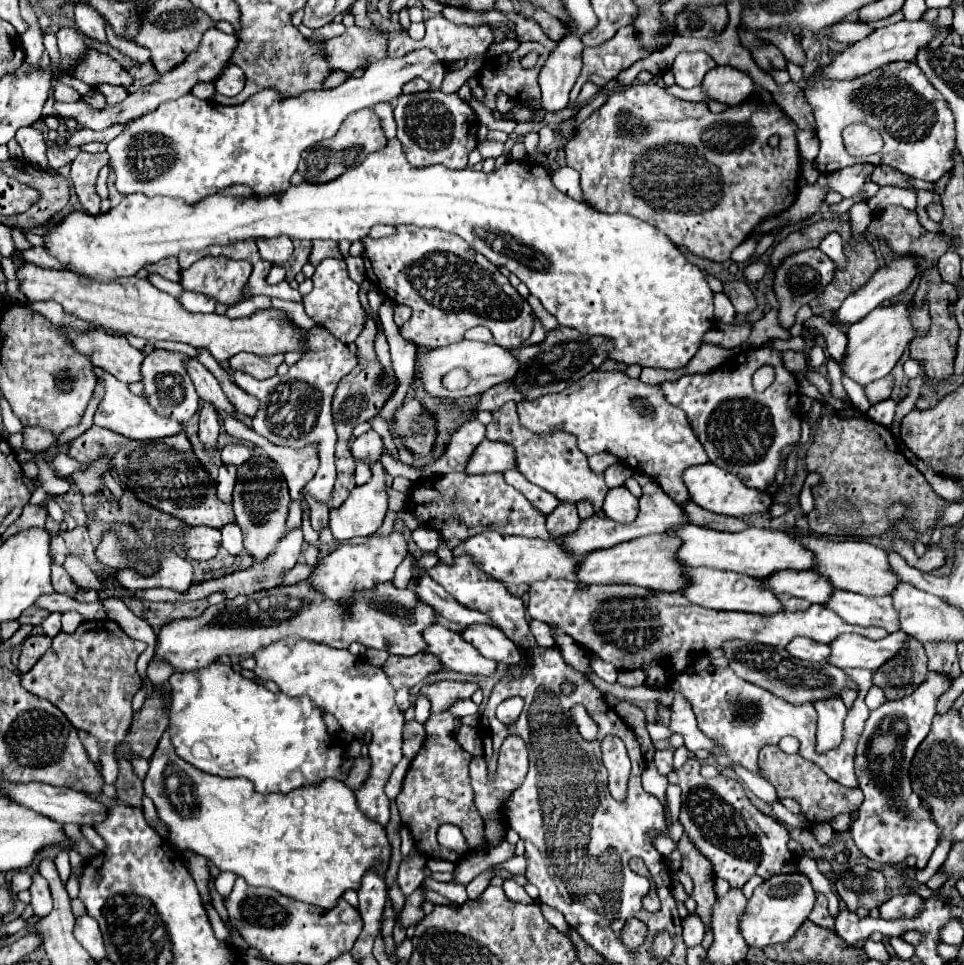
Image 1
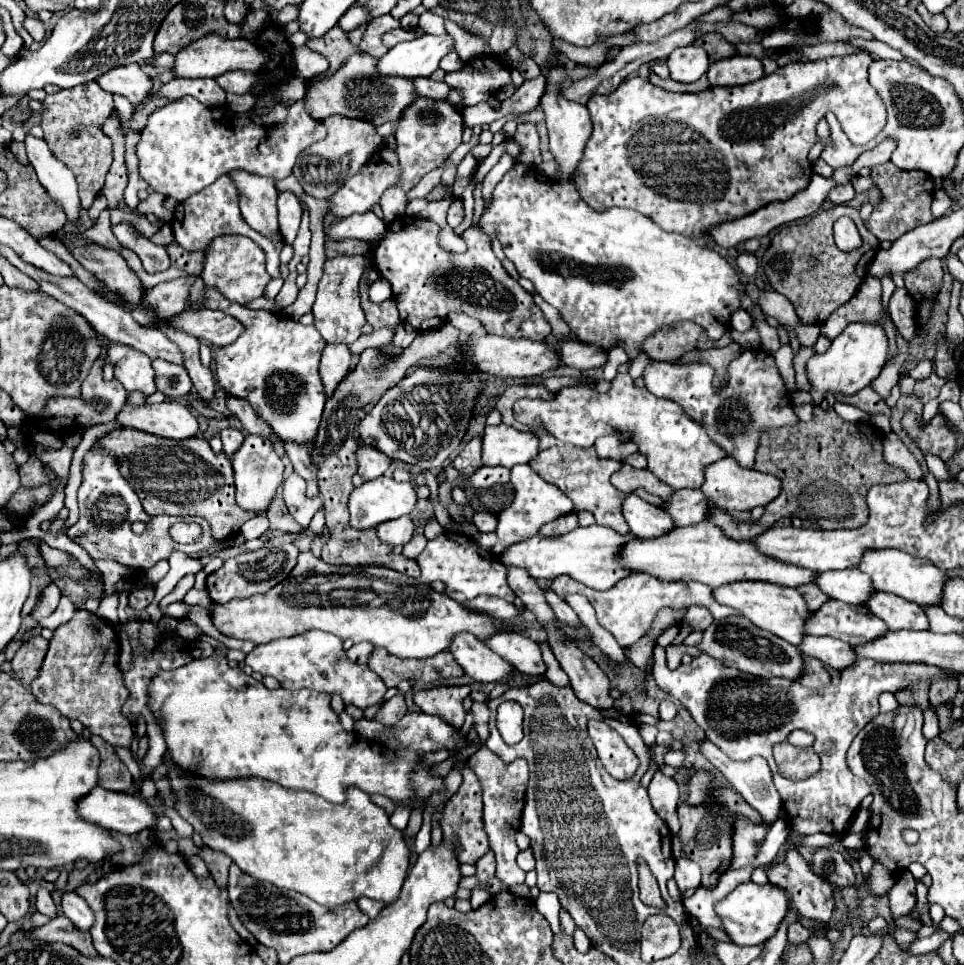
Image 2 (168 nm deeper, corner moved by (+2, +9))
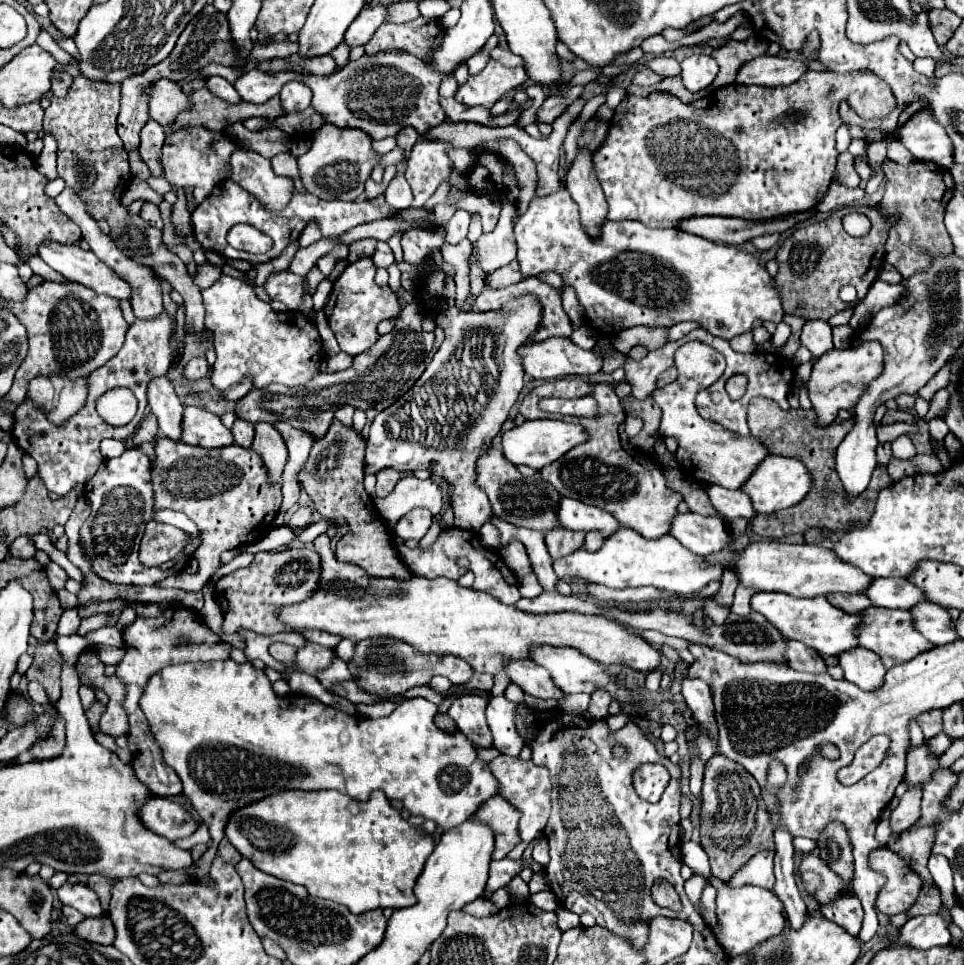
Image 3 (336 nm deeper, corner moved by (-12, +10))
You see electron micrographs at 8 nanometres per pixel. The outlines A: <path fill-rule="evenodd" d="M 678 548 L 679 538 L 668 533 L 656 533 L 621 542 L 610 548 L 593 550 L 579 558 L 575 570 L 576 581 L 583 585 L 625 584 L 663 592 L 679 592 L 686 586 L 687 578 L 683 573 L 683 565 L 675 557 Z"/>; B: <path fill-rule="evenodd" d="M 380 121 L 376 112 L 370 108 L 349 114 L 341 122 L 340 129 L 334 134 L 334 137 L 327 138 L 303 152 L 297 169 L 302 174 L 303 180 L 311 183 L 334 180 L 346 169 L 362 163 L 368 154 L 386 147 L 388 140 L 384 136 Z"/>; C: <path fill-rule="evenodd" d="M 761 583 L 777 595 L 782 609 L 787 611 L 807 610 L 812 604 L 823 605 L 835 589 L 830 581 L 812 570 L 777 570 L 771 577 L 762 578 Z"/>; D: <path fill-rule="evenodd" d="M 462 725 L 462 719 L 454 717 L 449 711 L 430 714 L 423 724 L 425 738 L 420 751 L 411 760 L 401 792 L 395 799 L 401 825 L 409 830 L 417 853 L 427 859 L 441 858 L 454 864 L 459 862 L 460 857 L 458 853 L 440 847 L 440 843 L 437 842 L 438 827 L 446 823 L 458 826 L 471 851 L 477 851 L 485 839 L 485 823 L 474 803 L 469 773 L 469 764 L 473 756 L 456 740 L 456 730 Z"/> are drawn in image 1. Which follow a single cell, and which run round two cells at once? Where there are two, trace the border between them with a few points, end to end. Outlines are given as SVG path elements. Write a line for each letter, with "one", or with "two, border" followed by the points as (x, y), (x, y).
A: one
B: one
C: two, border (777, 595), (795, 595), (805, 599), (810, 604)
D: one

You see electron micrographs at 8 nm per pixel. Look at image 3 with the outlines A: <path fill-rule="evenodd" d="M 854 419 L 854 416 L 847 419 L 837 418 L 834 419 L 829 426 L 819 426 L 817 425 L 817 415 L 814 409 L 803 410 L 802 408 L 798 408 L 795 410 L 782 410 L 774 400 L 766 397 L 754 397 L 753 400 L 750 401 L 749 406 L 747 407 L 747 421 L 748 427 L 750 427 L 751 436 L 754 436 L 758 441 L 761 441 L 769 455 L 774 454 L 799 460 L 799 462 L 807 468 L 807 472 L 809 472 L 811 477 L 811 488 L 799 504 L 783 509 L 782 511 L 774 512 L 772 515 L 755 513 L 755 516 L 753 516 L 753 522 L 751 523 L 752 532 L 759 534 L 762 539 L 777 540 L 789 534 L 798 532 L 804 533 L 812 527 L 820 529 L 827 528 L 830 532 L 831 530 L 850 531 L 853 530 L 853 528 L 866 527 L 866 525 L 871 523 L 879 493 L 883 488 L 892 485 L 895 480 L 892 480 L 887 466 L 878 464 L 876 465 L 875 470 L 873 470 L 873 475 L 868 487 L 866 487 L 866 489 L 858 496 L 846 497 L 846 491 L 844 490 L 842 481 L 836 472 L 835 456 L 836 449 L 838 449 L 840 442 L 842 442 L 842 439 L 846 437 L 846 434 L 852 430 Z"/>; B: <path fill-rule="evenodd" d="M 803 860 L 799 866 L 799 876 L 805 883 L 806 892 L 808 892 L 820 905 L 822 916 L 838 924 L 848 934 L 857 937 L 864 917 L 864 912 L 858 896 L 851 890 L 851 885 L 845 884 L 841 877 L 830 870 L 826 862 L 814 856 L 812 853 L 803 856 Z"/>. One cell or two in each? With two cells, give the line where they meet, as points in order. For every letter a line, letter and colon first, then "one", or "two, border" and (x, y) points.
A: one
B: two, border (850, 889), (847, 888), (839, 892), (820, 905)

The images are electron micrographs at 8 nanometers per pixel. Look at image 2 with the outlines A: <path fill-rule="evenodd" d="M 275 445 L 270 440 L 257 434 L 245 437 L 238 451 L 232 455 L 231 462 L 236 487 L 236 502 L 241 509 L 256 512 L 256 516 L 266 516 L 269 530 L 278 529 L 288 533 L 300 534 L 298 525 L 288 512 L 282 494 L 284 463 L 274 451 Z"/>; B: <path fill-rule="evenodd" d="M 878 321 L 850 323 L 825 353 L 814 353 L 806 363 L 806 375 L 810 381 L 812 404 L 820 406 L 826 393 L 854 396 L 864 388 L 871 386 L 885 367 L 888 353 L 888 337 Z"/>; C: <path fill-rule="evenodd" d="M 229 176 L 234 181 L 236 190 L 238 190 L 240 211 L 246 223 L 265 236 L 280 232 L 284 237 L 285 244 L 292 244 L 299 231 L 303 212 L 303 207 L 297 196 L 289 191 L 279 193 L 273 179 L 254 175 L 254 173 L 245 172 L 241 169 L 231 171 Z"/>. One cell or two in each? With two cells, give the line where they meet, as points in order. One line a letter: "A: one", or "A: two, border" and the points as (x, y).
A: two, border (281, 489), (274, 494), (266, 507), (266, 515)
B: one
C: two, border (280, 193), (276, 199), (279, 231)

